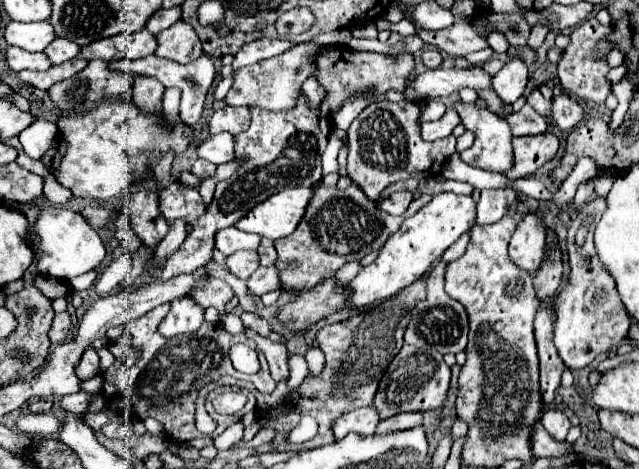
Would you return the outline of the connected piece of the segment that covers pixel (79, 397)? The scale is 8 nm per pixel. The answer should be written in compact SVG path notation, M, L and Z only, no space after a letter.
M82 390L77 394L66 395L61 399L60 406L75 414L84 413L89 406L89 393Z

